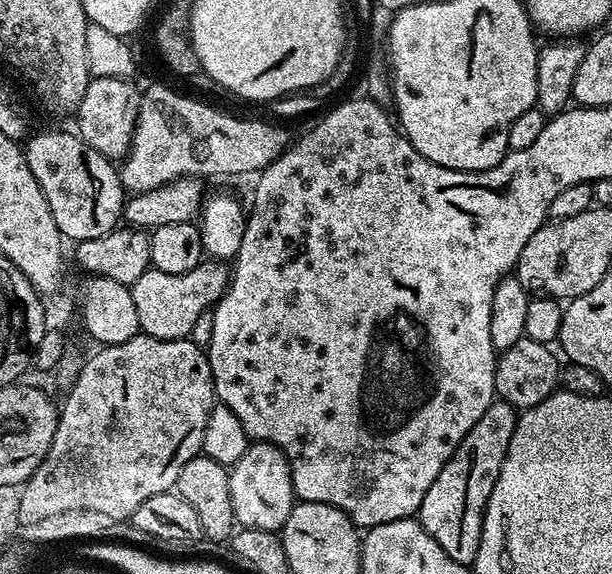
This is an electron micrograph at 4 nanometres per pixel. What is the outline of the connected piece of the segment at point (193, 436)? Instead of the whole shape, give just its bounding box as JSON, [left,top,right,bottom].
[18,332,217,520]

